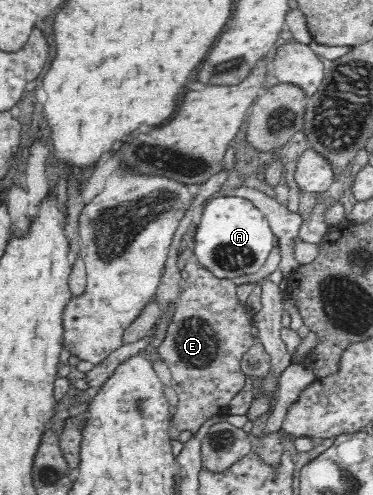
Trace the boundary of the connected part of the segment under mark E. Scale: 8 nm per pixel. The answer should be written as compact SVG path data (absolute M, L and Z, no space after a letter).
M195 265L189 269L174 315L169 323L165 338L156 349L164 365L170 369L171 383L178 397L178 407L173 416L172 426L178 431L198 431L210 417L222 417L230 409L230 401L242 393L246 374L240 370L240 359L254 345L252 331L253 315L251 307L238 298L237 286L230 278L214 277L210 270Z

